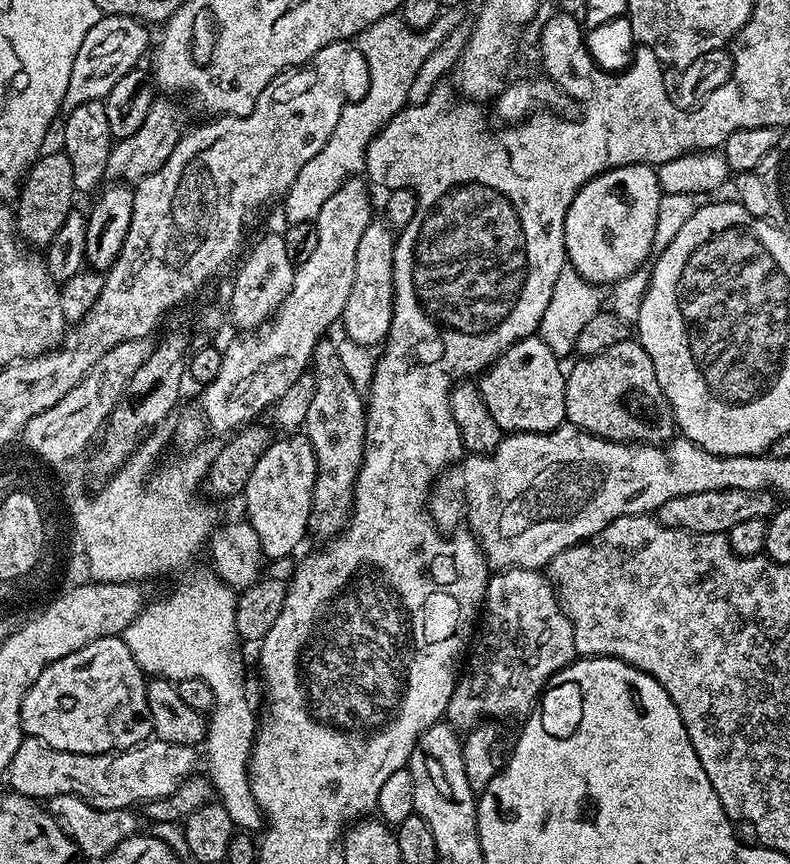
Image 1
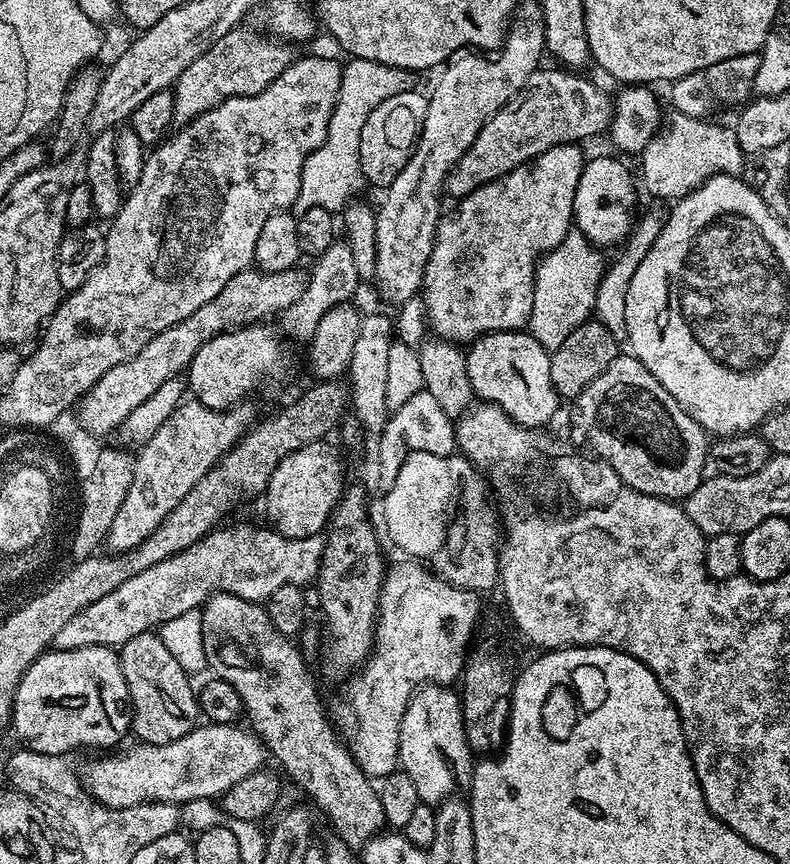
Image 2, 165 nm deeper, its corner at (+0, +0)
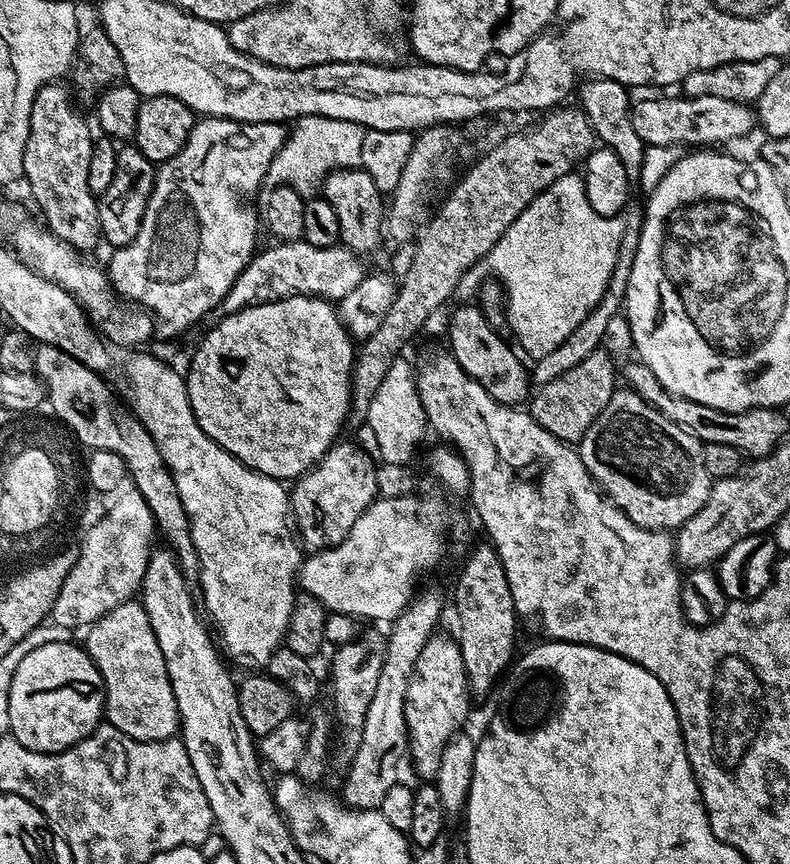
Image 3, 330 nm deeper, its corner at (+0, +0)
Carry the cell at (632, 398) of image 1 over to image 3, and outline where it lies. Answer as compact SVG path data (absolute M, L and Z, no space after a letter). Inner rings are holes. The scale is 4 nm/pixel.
M627 386L615 391L602 412L594 418L579 440L578 451L600 491L624 511L626 518L643 528L679 528L702 510L714 483L704 465L702 441L694 433L678 426L678 422L663 416L653 404L648 404Z

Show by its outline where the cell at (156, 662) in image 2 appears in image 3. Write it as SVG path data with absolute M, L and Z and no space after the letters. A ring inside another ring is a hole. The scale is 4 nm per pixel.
M133 598L125 604L114 606L114 610L110 610L102 618L94 621L87 632L88 657L96 663L96 668L104 683L104 716L107 723L113 724L115 728L122 730L122 734L135 740L173 739L180 732L178 702L170 686L166 658L162 658L162 649L158 646L158 638L154 638L154 630L150 626L150 618L146 614L143 603Z

